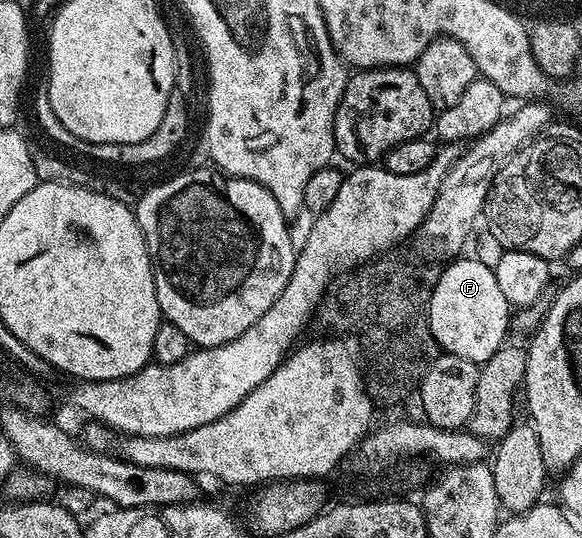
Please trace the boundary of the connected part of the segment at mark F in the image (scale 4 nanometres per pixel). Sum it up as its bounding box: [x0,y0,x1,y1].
[427,256,513,364]

